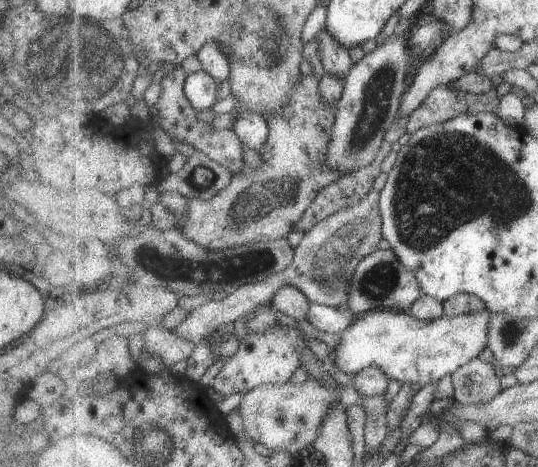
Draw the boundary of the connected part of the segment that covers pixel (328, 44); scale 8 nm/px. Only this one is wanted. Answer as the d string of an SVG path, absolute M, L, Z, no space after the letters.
M326 27L316 34L315 39L320 42L322 62L326 71L345 79L354 66L348 47L336 40Z

